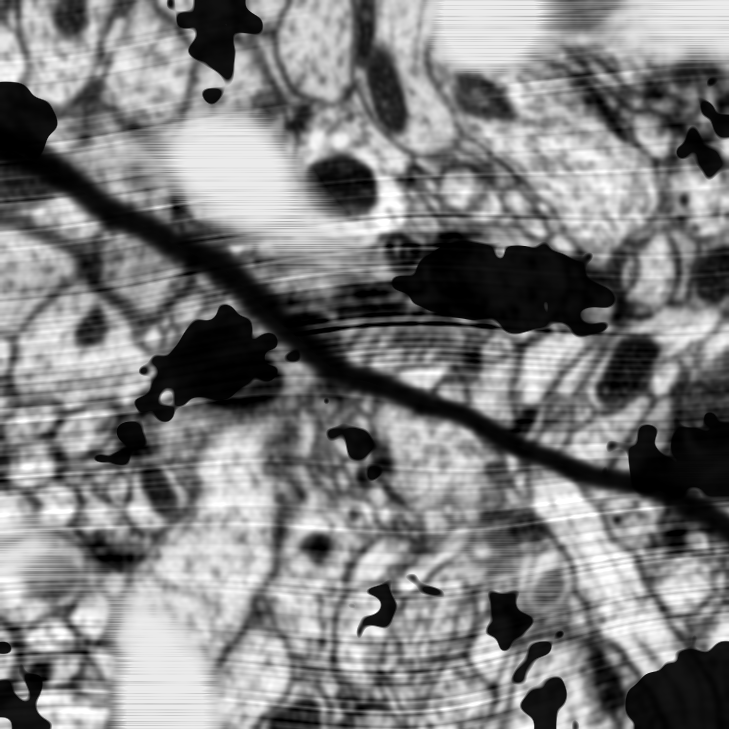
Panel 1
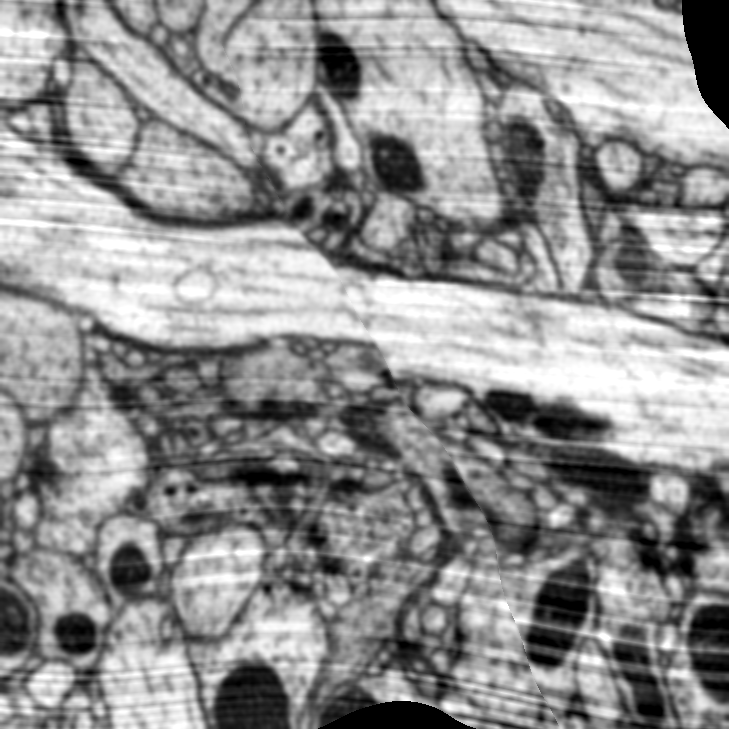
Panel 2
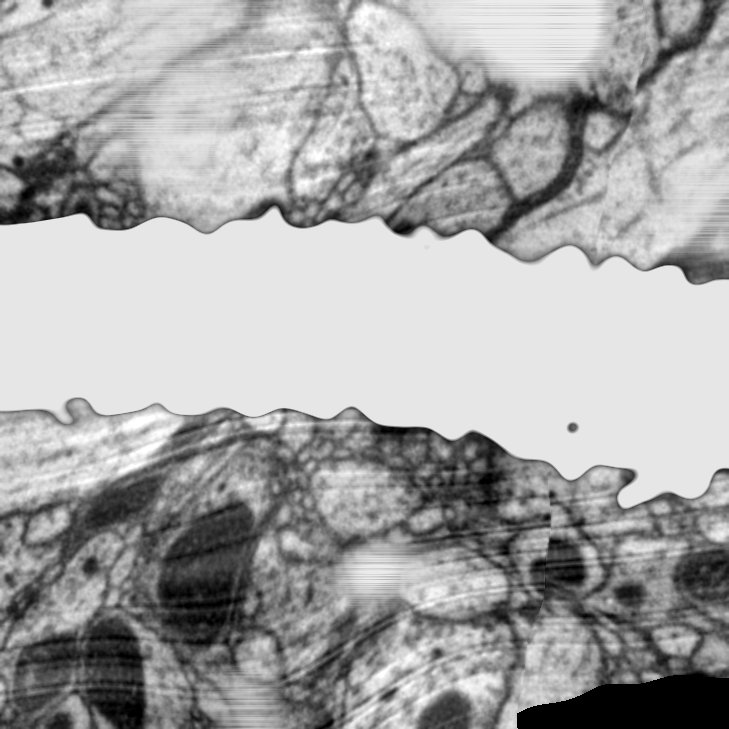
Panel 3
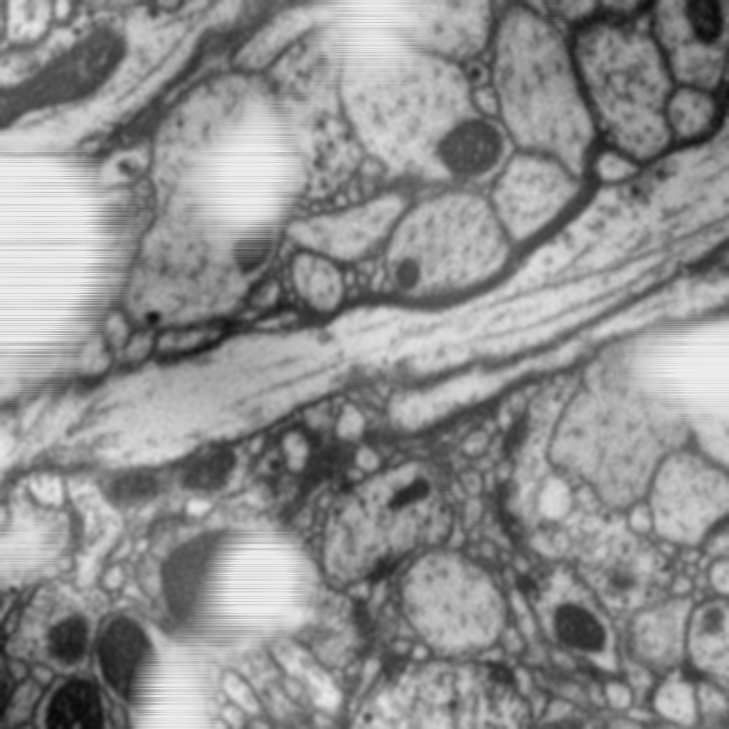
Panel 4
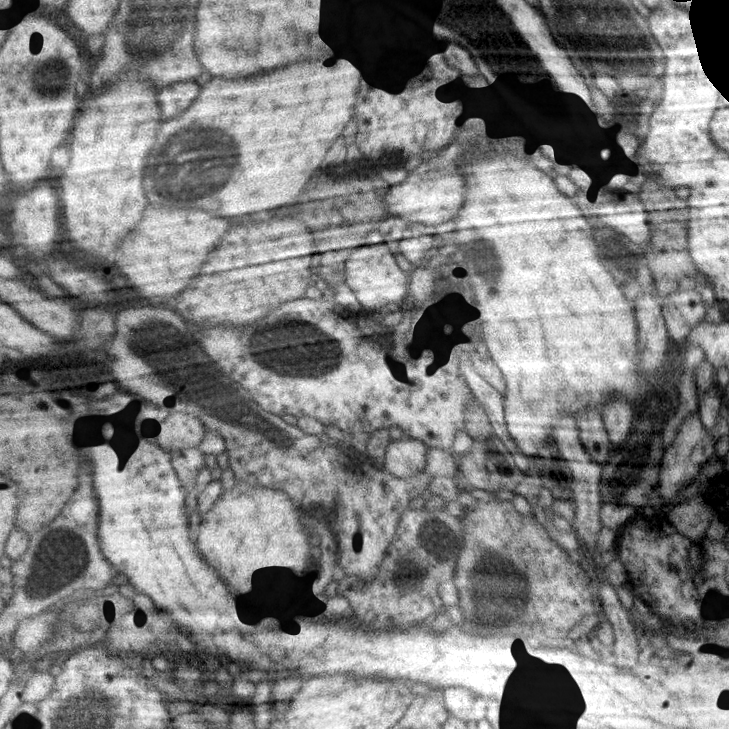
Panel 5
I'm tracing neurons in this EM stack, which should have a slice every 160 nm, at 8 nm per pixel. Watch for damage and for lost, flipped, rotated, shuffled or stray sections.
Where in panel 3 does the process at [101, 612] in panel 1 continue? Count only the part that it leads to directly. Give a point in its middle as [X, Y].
[671, 640]

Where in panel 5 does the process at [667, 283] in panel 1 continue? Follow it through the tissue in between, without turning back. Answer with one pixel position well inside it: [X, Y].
[728, 131]

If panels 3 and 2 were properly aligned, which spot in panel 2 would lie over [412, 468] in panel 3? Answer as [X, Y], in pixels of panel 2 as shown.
[240, 421]

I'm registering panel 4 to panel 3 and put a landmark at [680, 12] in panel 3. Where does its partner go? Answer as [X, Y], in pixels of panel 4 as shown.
[694, 93]

